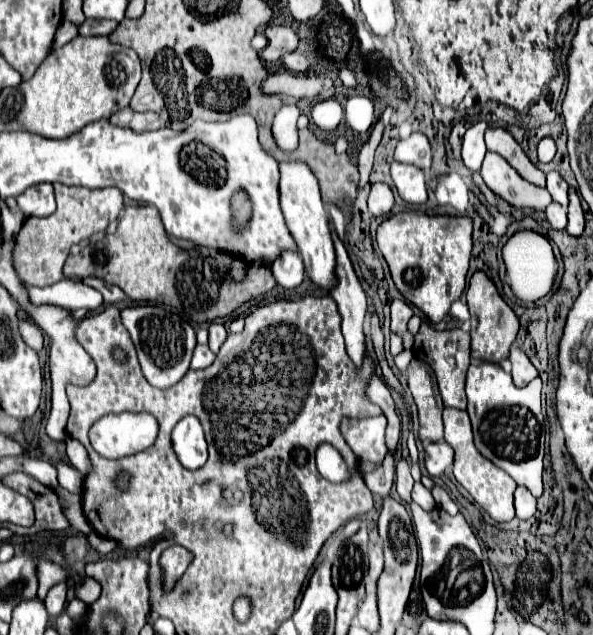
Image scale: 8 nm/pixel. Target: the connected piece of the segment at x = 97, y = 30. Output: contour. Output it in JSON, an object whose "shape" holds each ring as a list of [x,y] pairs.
{"shape":[[[86,20],[80,24],[80,34],[82,36],[108,36],[118,28],[114,20]]]}

